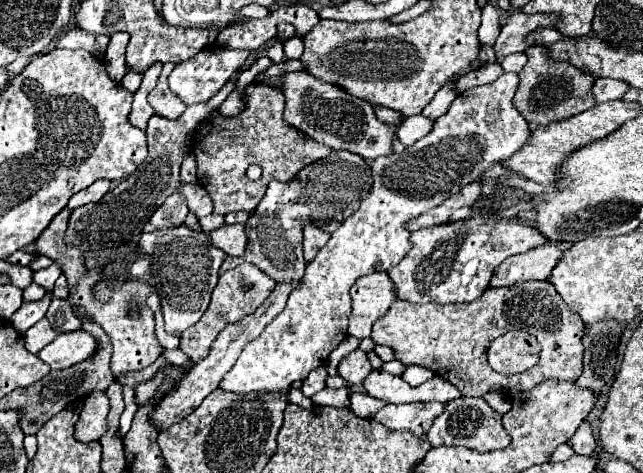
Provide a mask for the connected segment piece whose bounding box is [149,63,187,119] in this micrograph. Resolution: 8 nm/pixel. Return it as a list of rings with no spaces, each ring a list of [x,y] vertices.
[[[165,63],[163,65],[163,71],[161,71],[161,77],[159,77],[159,83],[157,87],[149,93],[149,103],[151,107],[155,109],[157,115],[165,117],[165,119],[179,119],[183,115],[183,111],[187,109],[187,105],[183,105],[167,87],[167,77],[169,73],[173,71],[175,63]]]

